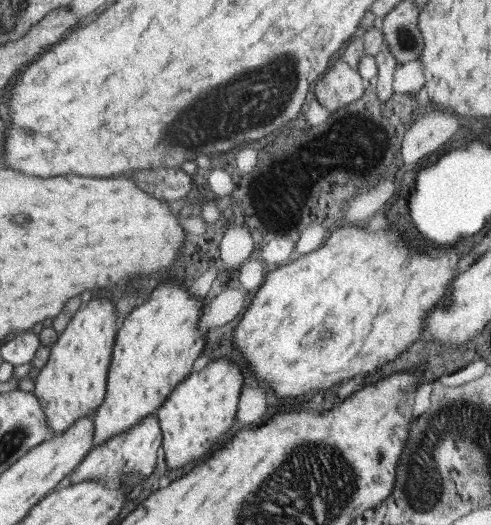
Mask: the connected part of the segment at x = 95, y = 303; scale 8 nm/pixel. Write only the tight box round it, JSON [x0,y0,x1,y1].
[34,298,120,436]

